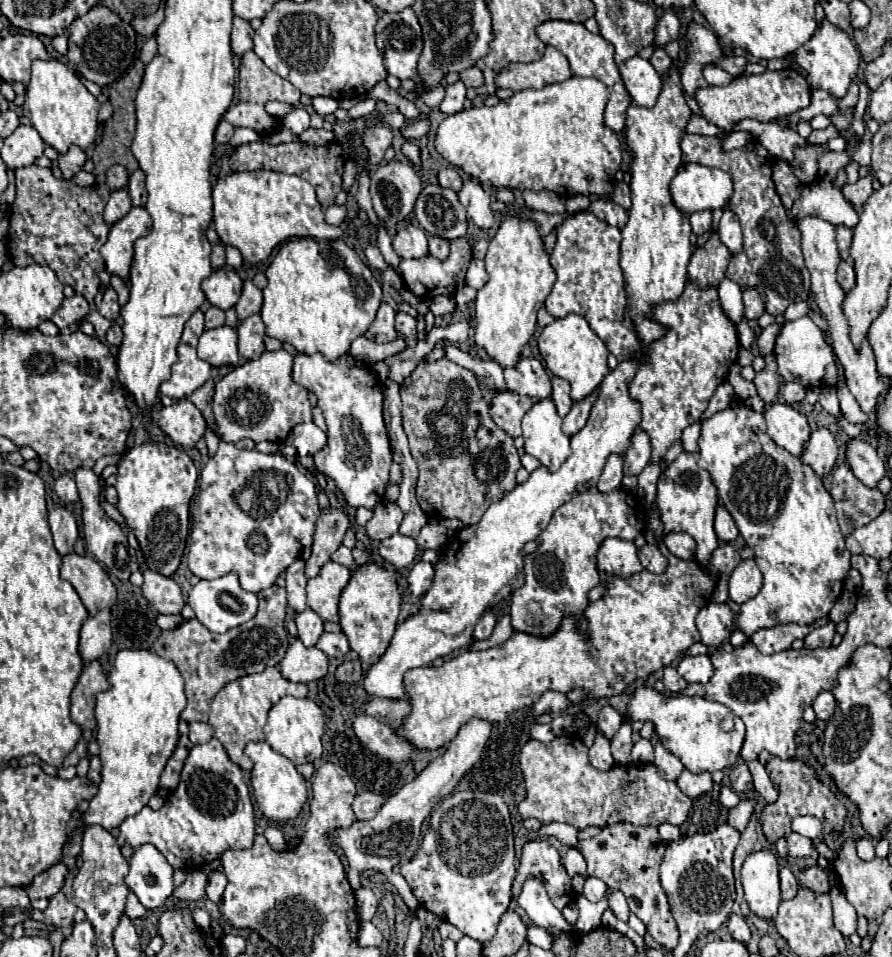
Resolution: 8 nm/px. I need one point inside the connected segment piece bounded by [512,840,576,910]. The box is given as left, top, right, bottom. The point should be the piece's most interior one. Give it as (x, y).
(539, 860)

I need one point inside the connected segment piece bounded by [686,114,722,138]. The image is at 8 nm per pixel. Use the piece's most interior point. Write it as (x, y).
(696, 125)

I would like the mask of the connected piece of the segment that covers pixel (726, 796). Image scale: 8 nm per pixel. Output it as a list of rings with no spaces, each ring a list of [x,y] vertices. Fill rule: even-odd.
[[[722,788],[722,792],[720,792],[720,804],[724,806],[724,808],[734,808],[736,804],[740,802],[740,798],[738,798],[738,794],[732,790],[732,788]]]

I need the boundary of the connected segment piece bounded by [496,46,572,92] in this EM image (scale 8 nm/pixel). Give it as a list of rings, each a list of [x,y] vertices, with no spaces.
[[[548,46],[544,56],[538,62],[530,64],[508,64],[498,76],[496,86],[498,88],[510,88],[514,92],[526,90],[526,88],[544,88],[548,84],[564,82],[572,76],[572,70],[568,66],[568,60],[562,52]]]

